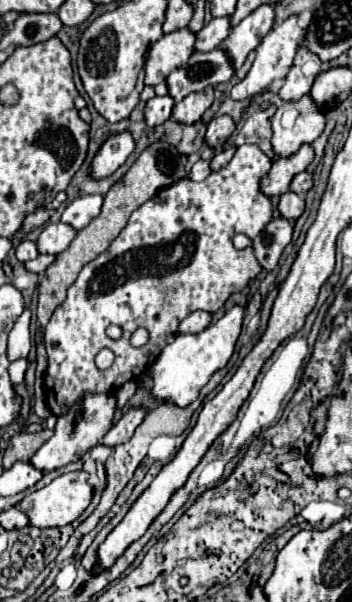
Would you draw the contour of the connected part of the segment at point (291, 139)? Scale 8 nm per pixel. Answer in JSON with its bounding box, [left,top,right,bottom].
[271,95,327,157]

